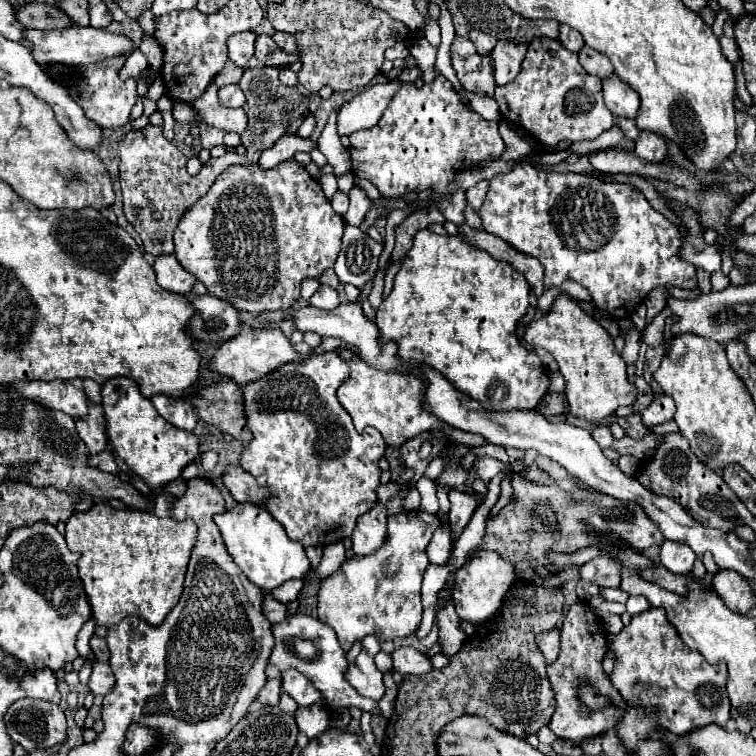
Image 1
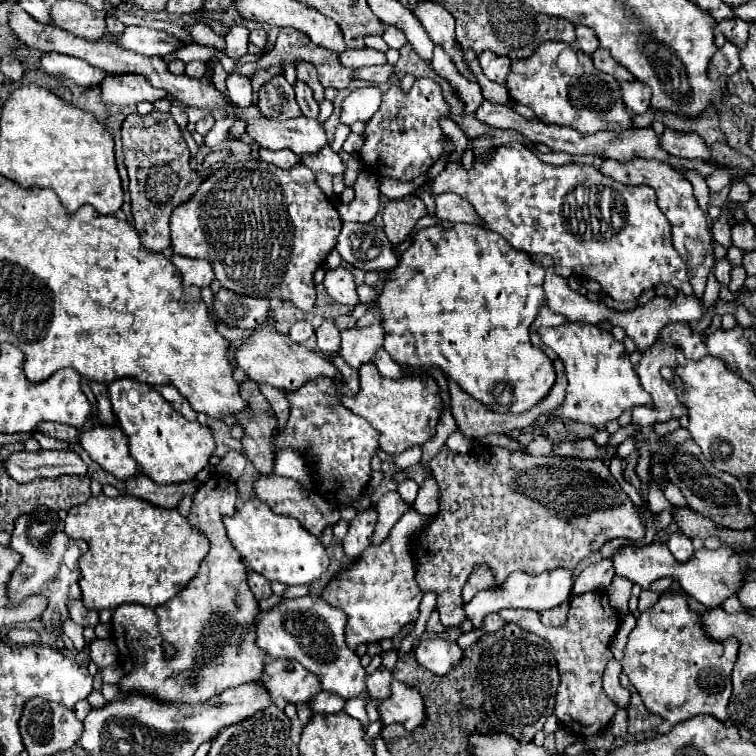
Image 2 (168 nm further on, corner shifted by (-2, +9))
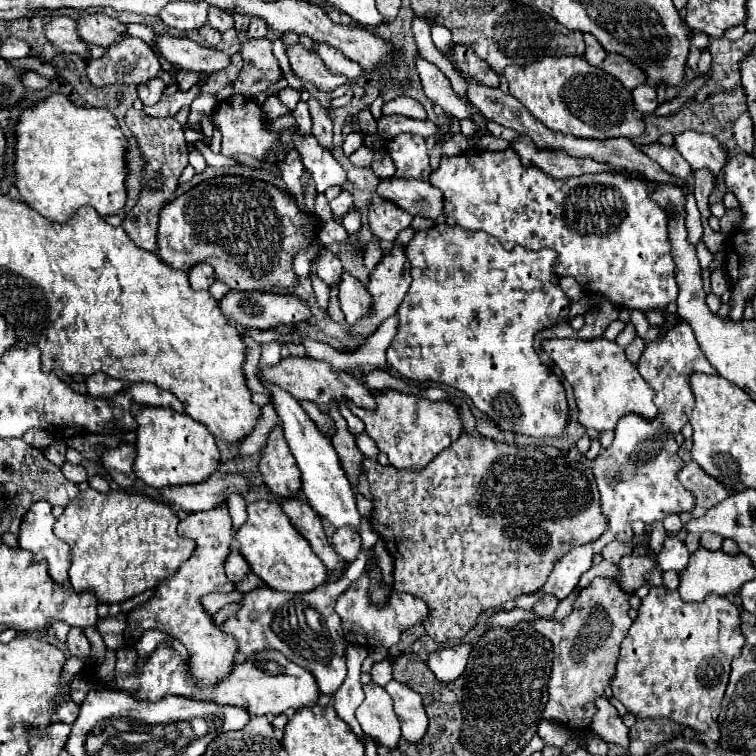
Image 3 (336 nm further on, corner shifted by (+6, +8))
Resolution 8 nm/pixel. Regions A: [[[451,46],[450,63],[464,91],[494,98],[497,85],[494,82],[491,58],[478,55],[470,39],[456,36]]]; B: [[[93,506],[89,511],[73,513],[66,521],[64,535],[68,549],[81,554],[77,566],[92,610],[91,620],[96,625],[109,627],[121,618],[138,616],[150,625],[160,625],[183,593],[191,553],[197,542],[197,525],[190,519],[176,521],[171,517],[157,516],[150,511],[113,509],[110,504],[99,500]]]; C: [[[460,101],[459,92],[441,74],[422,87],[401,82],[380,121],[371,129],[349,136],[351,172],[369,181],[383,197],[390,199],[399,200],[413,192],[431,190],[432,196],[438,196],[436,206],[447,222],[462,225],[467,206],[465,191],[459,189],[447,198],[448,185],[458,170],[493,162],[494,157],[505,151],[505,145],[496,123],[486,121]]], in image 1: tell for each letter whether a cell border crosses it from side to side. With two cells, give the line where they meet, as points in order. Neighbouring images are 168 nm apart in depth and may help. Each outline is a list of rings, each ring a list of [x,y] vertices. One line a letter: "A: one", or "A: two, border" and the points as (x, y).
A: one
B: one
C: one

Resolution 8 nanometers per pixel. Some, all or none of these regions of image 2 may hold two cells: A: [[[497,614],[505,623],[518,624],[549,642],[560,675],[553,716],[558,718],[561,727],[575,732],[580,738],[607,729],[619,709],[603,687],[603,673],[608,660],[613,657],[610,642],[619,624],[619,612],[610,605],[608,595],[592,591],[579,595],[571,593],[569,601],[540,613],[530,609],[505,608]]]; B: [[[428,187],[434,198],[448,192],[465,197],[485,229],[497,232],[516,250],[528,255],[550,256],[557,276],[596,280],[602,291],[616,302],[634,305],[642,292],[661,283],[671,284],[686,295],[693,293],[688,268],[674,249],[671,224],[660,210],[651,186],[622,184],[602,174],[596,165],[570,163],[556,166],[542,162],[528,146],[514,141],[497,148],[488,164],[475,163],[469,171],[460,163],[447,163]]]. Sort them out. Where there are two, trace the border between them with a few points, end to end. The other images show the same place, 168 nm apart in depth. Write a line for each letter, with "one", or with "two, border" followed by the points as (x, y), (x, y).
A: two, border (569, 601), (566, 619), (561, 625), (548, 626), (541, 623), (538, 619), (539, 613)
B: one

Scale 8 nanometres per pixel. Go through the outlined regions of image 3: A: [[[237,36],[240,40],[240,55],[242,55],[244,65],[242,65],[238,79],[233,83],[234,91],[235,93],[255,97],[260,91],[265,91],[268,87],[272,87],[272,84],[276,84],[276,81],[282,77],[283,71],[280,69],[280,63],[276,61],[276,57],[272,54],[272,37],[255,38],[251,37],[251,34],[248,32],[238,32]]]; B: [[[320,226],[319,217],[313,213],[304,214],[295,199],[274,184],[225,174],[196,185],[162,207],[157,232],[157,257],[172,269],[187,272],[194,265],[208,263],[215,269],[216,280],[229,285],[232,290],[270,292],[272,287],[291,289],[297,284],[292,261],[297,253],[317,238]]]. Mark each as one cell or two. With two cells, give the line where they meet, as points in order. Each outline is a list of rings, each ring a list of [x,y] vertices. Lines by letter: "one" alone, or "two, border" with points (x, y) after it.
A: one
B: one

